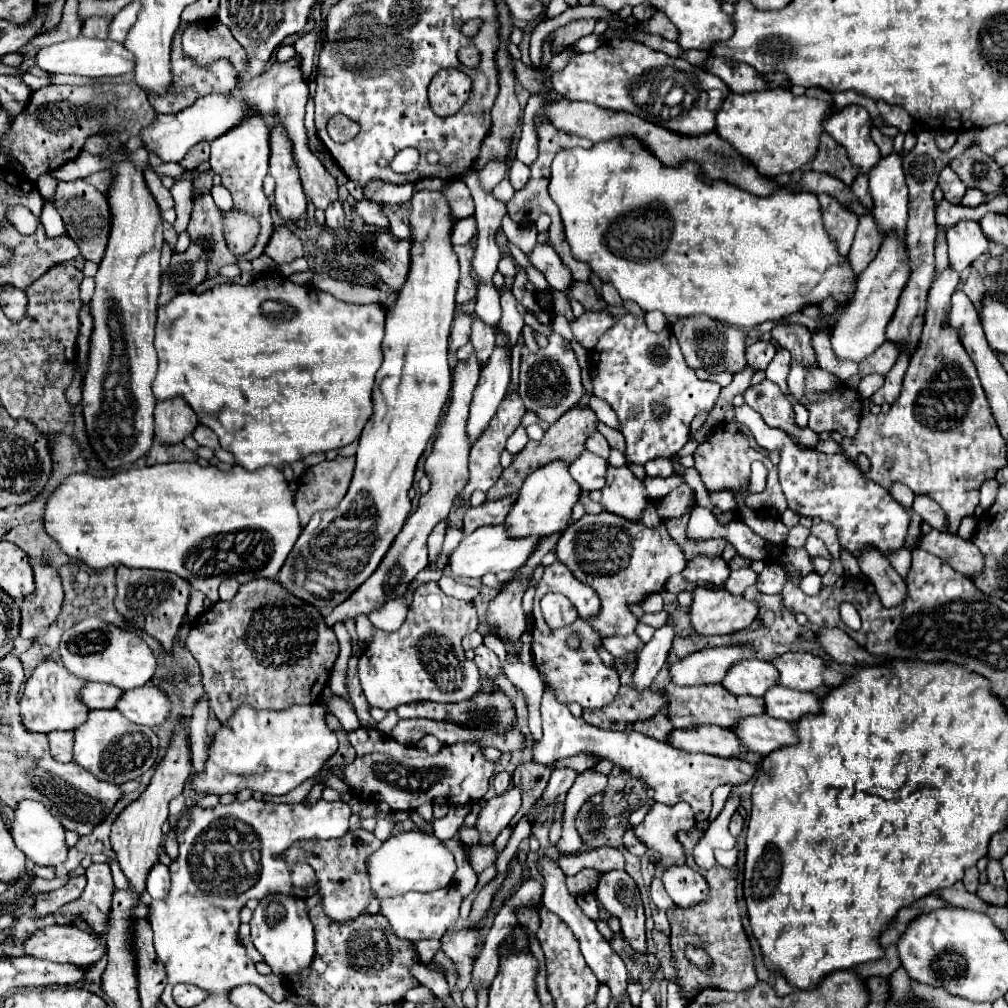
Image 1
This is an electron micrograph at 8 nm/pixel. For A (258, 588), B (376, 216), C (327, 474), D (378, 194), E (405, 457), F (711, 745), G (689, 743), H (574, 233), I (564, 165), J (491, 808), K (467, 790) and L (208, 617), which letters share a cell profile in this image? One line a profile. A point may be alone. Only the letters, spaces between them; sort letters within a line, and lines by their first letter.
A L
B
C
D
E
F G
H I
J
K

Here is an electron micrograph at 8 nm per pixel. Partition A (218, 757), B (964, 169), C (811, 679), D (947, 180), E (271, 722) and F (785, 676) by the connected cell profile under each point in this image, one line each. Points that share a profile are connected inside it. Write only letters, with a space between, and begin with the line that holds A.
A E
B
C F
D

